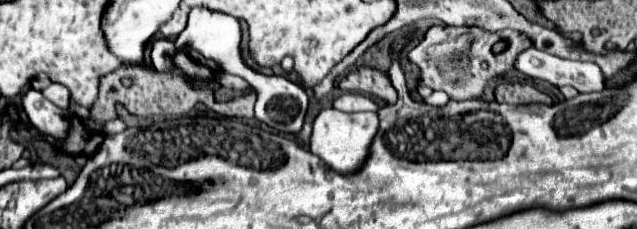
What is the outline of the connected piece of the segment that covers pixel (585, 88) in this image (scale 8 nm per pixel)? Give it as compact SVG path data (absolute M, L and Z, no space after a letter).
M534 47L524 49L516 57L516 69L528 77L548 81L556 87L570 85L580 93L604 89L604 75L598 65L560 59Z

